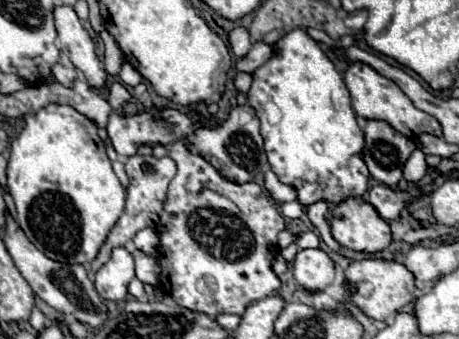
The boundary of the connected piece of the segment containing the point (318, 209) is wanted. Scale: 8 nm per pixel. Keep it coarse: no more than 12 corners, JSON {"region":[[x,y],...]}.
{"region":[[324,200],[306,208],[310,220],[320,230],[322,240],[334,252],[342,246],[332,238],[324,210]]}

